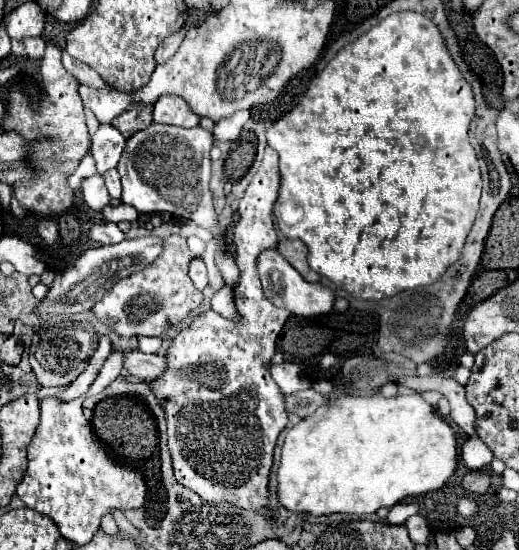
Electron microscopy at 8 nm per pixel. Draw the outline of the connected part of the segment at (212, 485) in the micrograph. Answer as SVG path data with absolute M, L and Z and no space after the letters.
M266 147L266 155L264 155L264 161L258 169L258 173L254 175L254 179L250 181L244 197L240 199L238 203L238 215L232 223L232 243L234 243L234 249L236 249L236 265L238 265L238 283L234 285L234 305L236 305L236 311L240 315L240 321L232 321L232 319L226 319L214 311L204 311L200 315L196 315L192 319L192 323L182 329L170 343L168 347L168 353L166 353L166 371L158 377L158 379L152 379L148 385L152 387L154 395L162 401L162 409L166 413L166 419L168 419L168 449L170 449L170 455L172 455L172 467L174 467L174 477L178 483L182 483L184 487L192 489L194 493L198 493L204 501L210 501L210 503L230 503L230 505L236 505L236 507L242 507L242 509L250 509L250 511L258 511L262 507L268 505L268 473L270 473L270 467L272 467L272 455L274 455L274 445L276 445L276 439L278 435L282 433L282 429L286 427L288 423L288 413L286 413L286 407L284 407L284 395L280 393L278 385L274 383L272 375L270 375L270 361L276 353L276 341L278 341L278 335L280 335L280 329L284 327L286 319L288 319L288 311L286 309L278 309L276 305L272 305L266 297L264 297L264 291L262 291L262 283L258 279L258 267L256 267L256 261L258 261L258 255L266 249L272 249L276 247L276 233L274 233L274 223L272 223L272 209L274 209L274 201L278 197L278 155Z

